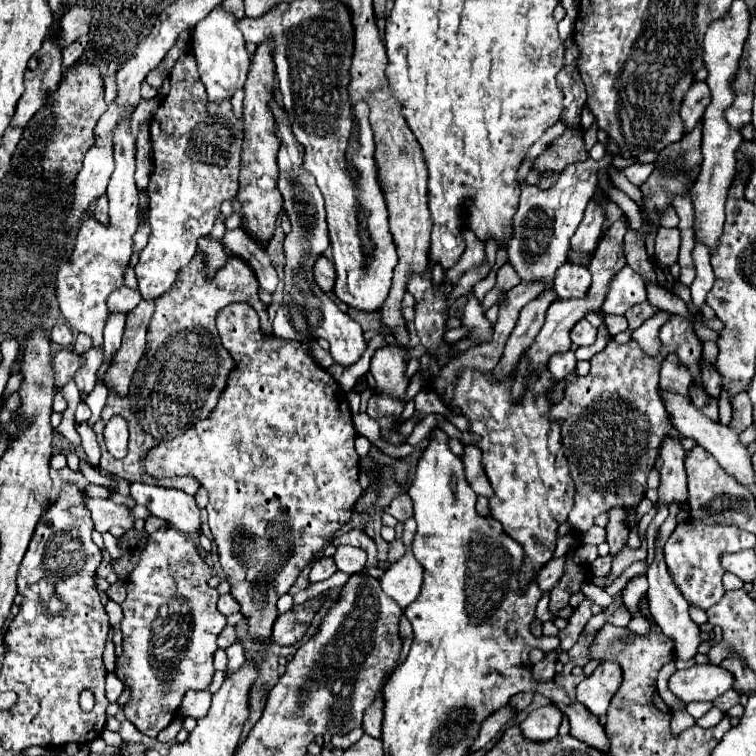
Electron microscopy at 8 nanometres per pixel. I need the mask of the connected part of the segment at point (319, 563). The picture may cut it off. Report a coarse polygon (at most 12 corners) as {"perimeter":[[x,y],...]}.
{"perimeter":[[333,557],[313,563],[309,581],[325,581],[337,571]]}

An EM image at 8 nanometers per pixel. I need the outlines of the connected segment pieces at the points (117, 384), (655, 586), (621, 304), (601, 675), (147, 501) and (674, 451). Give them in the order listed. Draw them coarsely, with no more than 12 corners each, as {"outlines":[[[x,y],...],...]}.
{"outlines":[[[125,331],[105,373],[107,389],[127,393],[145,351],[145,331]],[[663,551],[647,569],[649,609],[681,661],[701,645]],[[627,265],[611,279],[605,313],[645,301],[643,279]],[[601,663],[577,685],[577,701],[603,717],[621,669]],[[131,485],[131,497],[187,537],[201,535],[195,497]],[[677,437],[661,445],[659,505],[687,503],[685,451]]]}

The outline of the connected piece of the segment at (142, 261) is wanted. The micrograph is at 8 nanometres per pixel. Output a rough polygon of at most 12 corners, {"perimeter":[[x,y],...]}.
{"perimeter":[[191,53],[151,119],[157,299],[239,191],[243,123]]}

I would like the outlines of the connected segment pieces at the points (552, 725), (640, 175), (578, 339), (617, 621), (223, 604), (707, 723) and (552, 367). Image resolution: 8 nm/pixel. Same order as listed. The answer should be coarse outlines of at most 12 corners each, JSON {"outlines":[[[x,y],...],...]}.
{"outlines":[[[547,705],[529,713],[521,723],[525,739],[557,737],[561,711]],[[633,163],[623,169],[625,177],[635,185],[649,177],[653,165]],[[587,319],[571,329],[575,345],[593,345],[597,329]],[[624,605],[609,617],[609,623],[625,627],[630,613]],[[231,593],[219,597],[217,607],[227,617],[241,611]],[[712,707],[696,724],[705,729],[714,727],[723,712]],[[575,351],[553,355],[547,369],[557,381],[575,369]]]}

